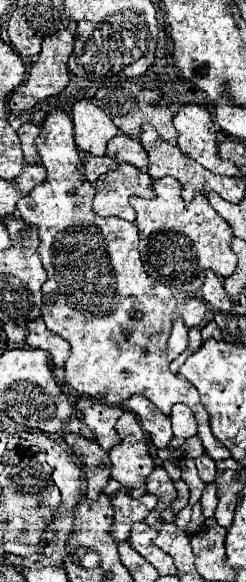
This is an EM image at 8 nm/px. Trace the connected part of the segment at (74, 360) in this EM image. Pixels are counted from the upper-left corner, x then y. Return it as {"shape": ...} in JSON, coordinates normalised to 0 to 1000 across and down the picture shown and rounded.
{"shape":[[[248,187],[191,194],[167,215],[167,229],[142,239],[142,249],[191,290],[191,304],[159,321],[142,321],[85,345],[69,345],[69,359],[102,383],[150,387],[159,393],[159,438],[191,466],[191,483],[175,490],[167,545],[191,565],[248,576],[289,593],[289,607],[264,620],[264,655],[321,679],[411,686],[435,696],[484,696],[496,689],[516,689],[533,679],[573,677],[654,710],[695,713],[695,699],[711,692],[752,692],[801,720],[809,754],[825,761],[833,778],[866,792],[923,789],[931,771],[915,771],[882,754],[866,754],[850,716],[809,689],[801,668],[785,668],[768,655],[703,644],[687,634],[679,582],[695,572],[695,552],[711,538],[711,510],[679,490],[589,469],[589,459],[557,431],[565,404],[549,383],[524,383],[508,376],[419,376],[378,366],[370,345],[386,335],[386,321],[362,311],[346,311],[346,294],[321,273],[313,249],[297,242],[297,211],[280,198]]]}

